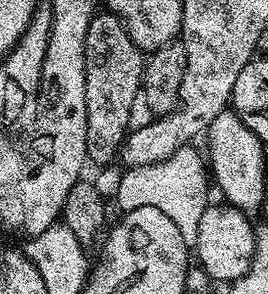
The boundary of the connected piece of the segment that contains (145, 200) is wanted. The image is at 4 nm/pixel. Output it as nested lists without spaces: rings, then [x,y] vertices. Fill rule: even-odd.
[[[195,148],[177,149],[168,159],[156,164],[127,167],[116,186],[119,211],[126,213],[142,207],[157,208],[176,224],[186,245],[192,246],[200,228],[200,219],[210,205],[208,168],[203,155],[201,158]]]

